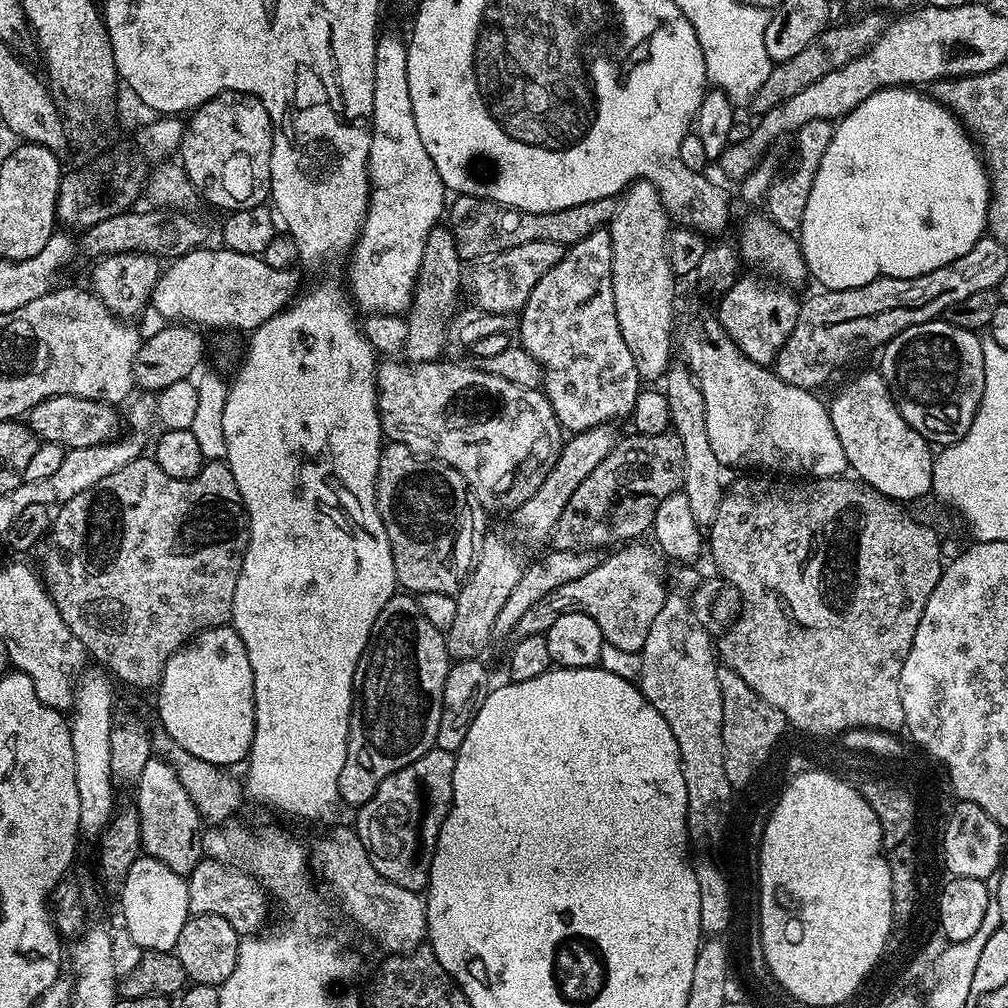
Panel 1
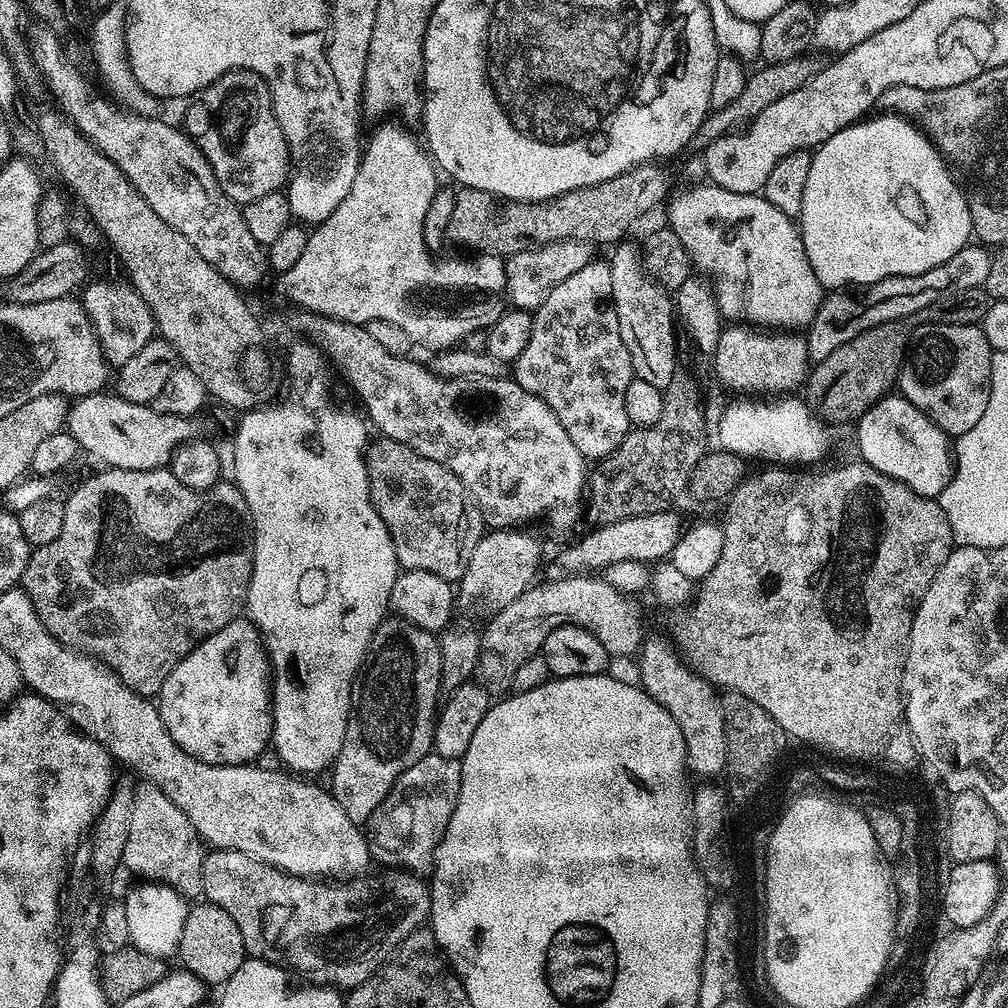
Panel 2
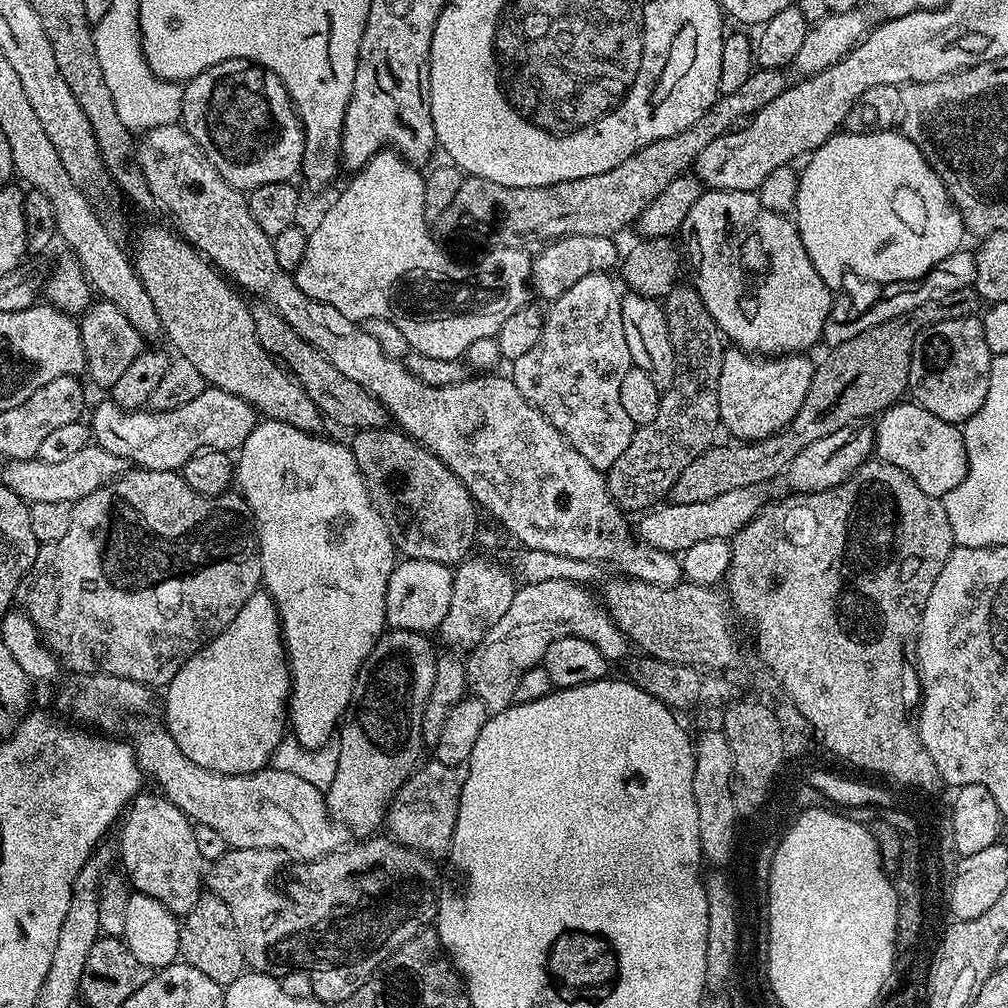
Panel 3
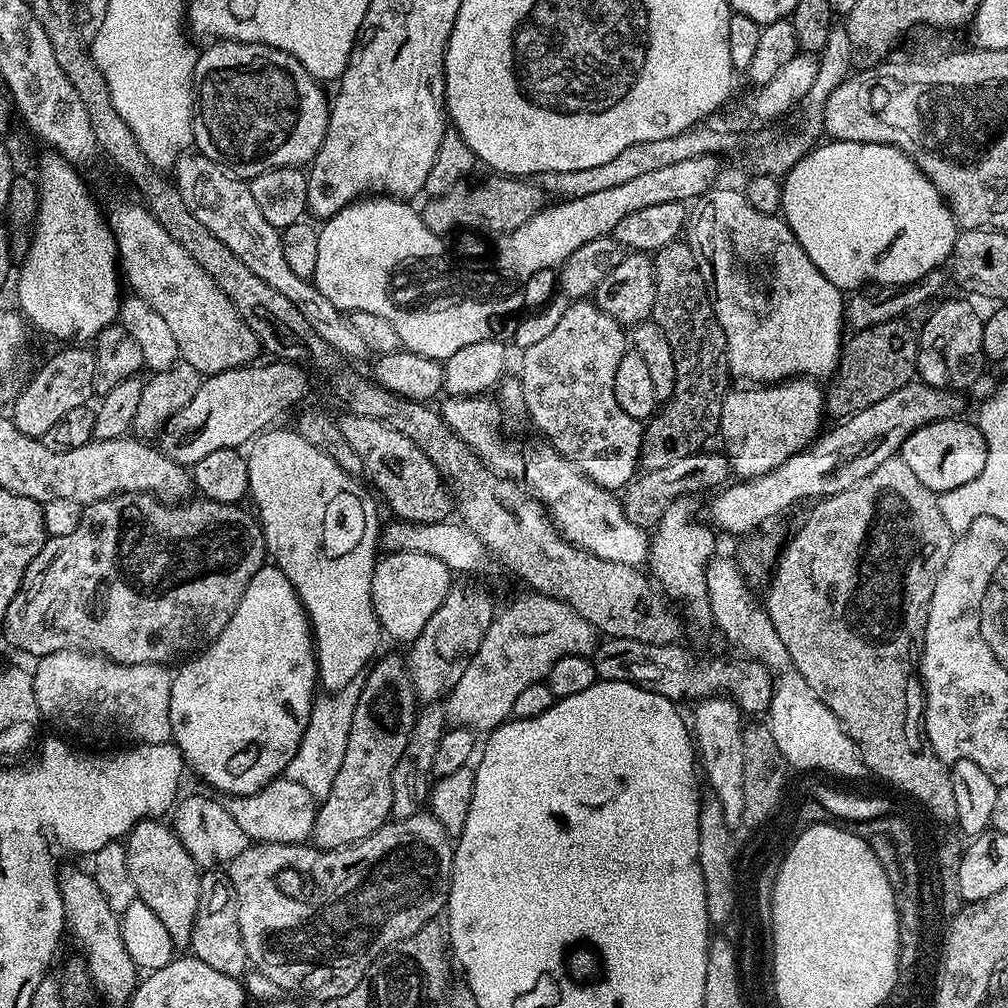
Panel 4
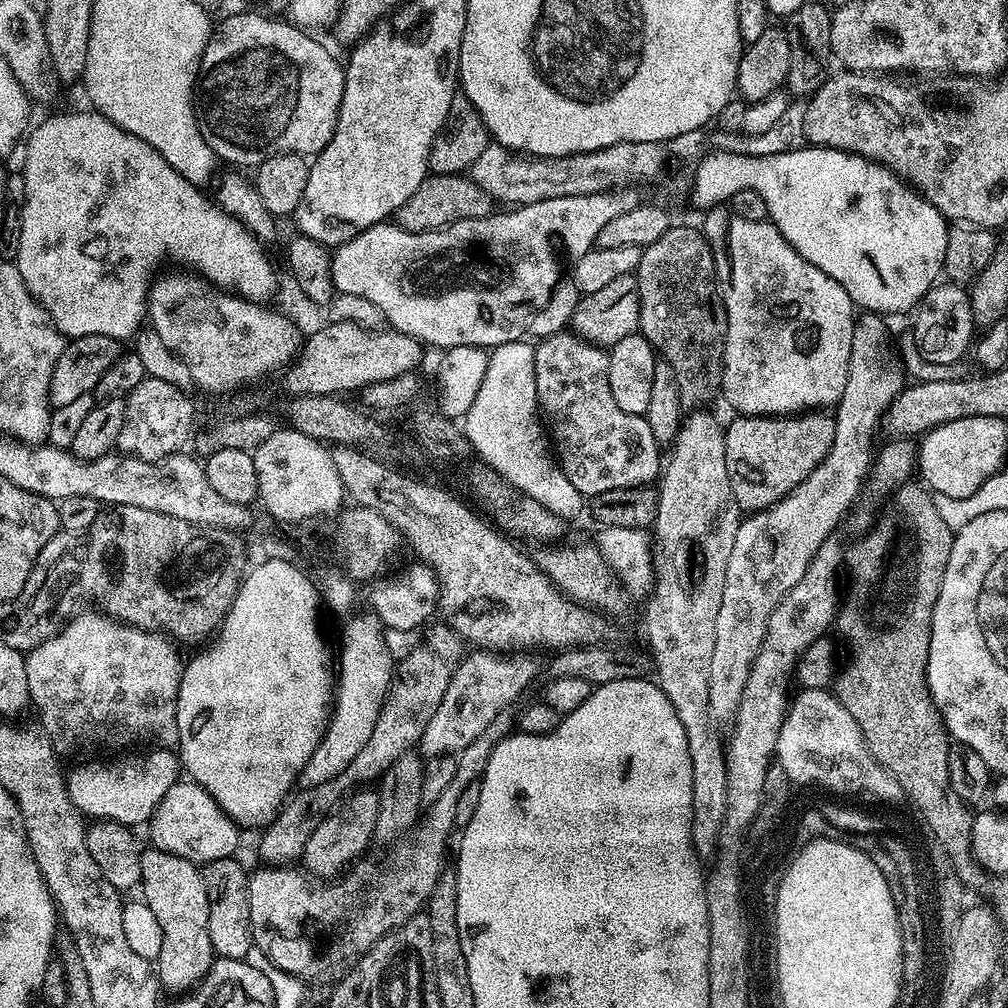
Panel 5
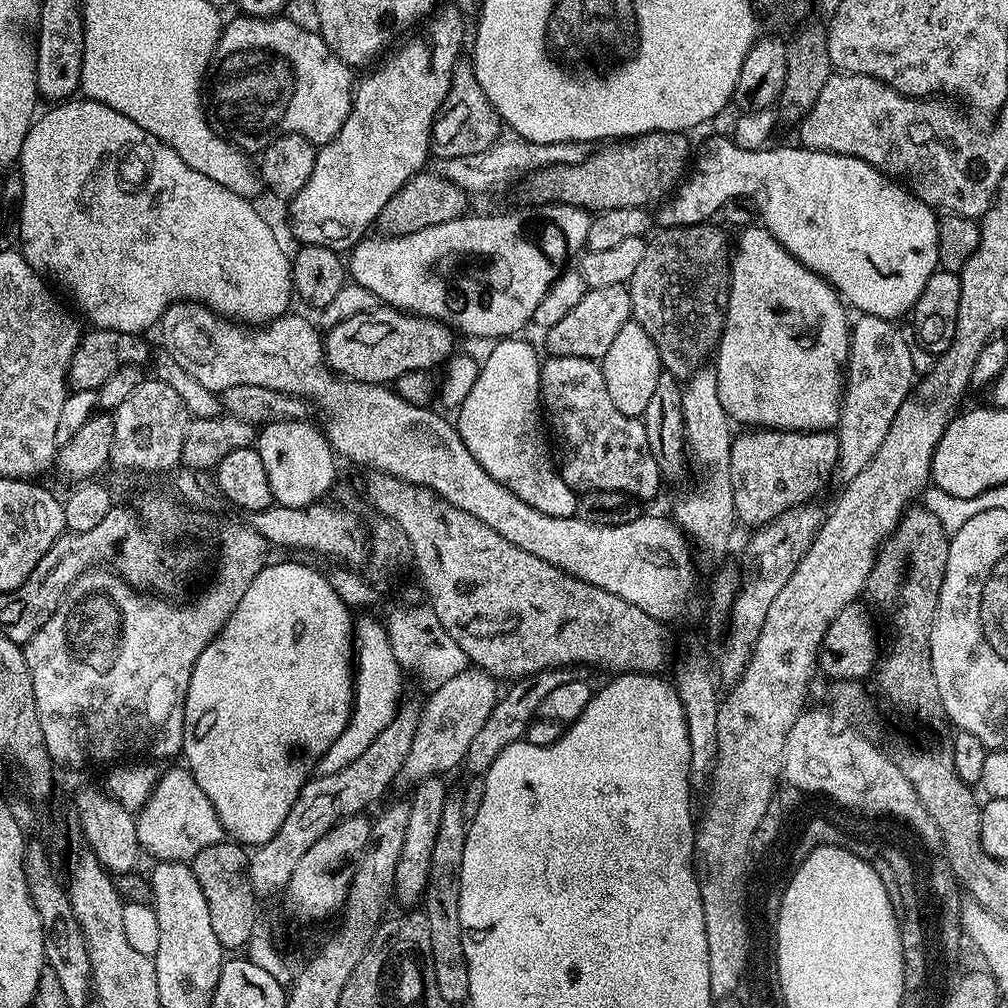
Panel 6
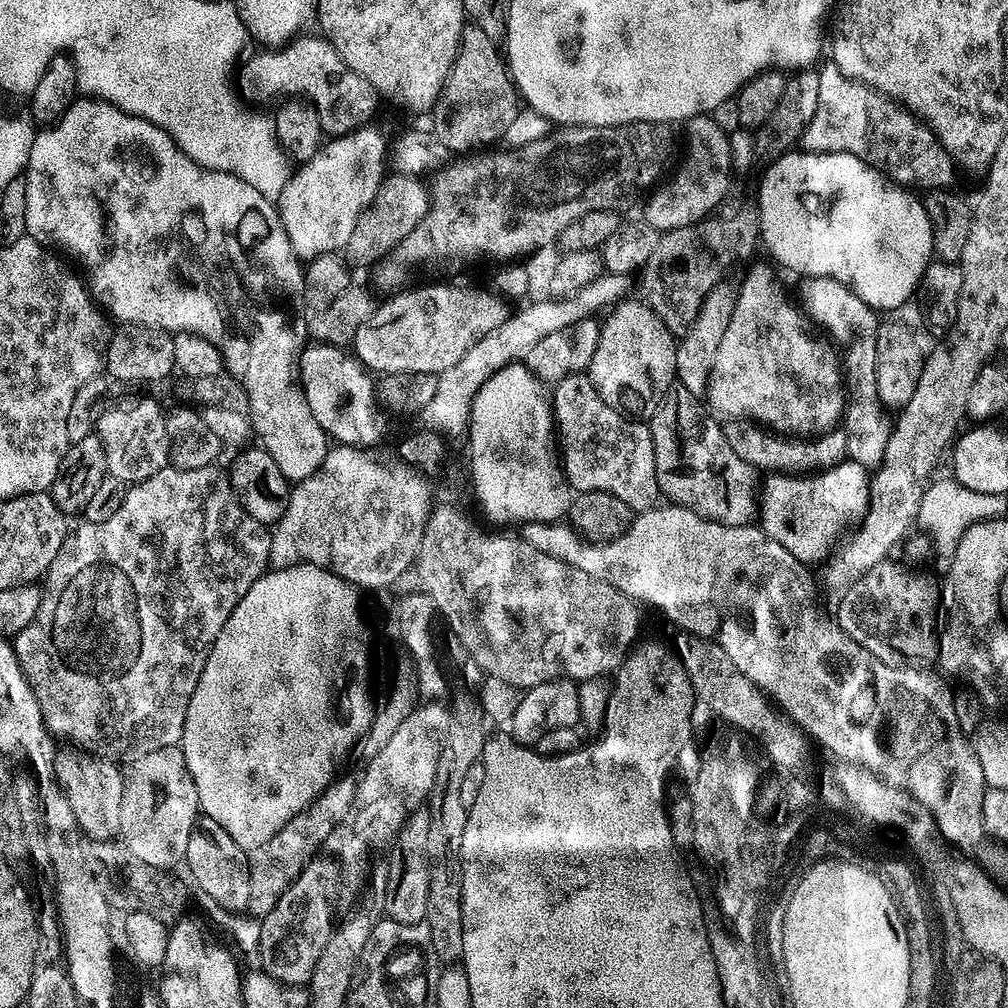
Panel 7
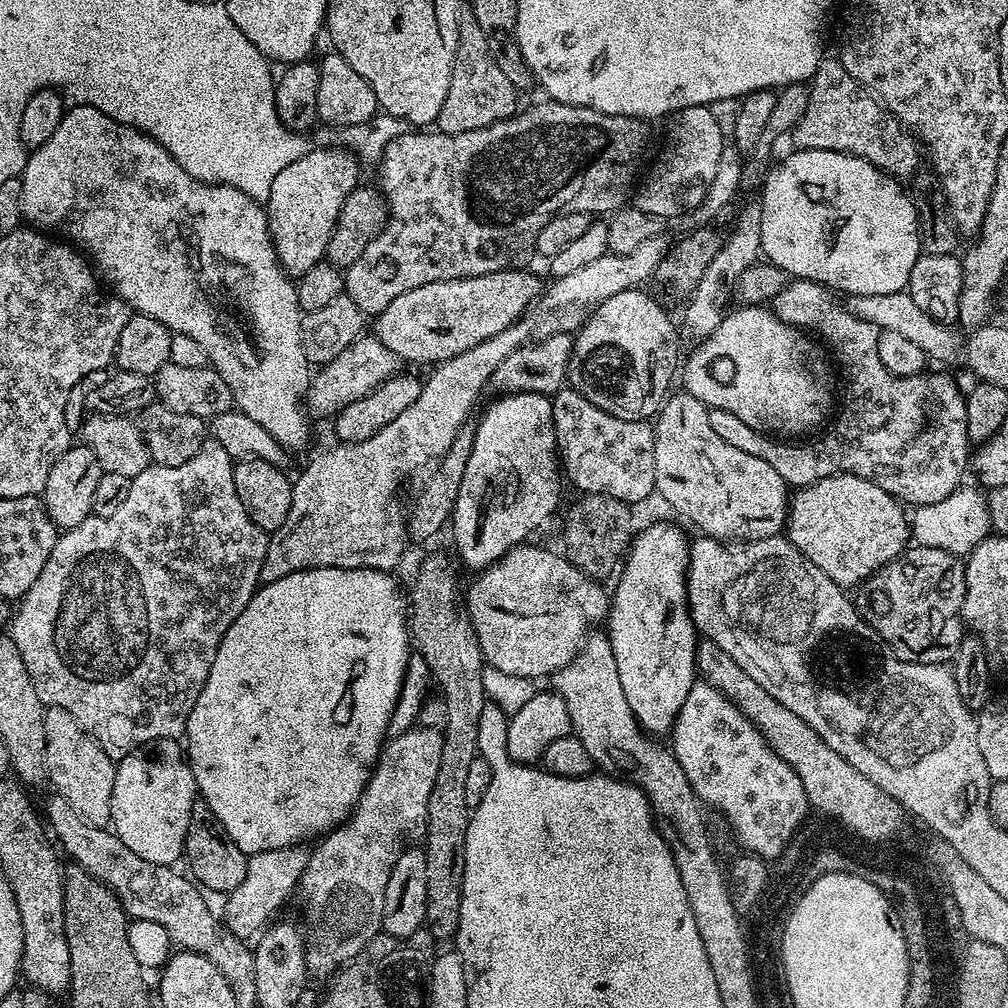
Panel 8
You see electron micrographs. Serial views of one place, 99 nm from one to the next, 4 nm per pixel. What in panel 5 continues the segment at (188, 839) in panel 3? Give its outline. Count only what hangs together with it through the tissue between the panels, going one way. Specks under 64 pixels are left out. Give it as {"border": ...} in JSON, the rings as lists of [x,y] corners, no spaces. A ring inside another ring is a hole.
{"border":[[[148,846],[140,854],[138,888],[144,891],[144,904],[154,910],[154,918],[158,918],[158,926],[162,926],[162,954],[158,954],[154,962],[161,985],[165,989],[191,989],[199,984],[214,959],[208,933],[210,906],[203,871],[186,858],[178,858],[166,850]]]}

